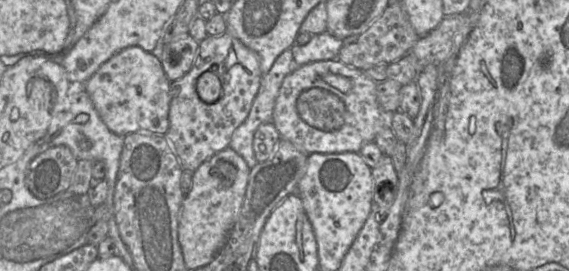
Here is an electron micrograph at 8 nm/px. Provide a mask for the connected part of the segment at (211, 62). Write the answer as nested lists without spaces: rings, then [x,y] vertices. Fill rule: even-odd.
[[[229,32],[218,36],[208,35],[199,42],[198,55],[192,68],[182,78],[171,82],[169,128],[164,135],[184,171],[194,172],[205,161],[229,147],[234,131],[250,112],[261,79],[257,54]],[[207,71],[214,72],[222,86],[220,98],[211,104],[203,102],[196,91],[198,78]]]

